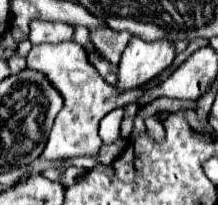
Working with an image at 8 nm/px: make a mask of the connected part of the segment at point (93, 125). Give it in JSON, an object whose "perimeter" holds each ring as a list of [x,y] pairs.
{"perimeter":[[[63,41],[32,45],[32,49],[26,55],[26,63],[28,63],[28,67],[42,71],[52,81],[52,85],[56,85],[60,95],[64,97],[64,109],[58,113],[54,127],[50,131],[50,137],[48,137],[48,145],[42,153],[42,157],[48,161],[60,159],[60,157],[76,157],[76,155],[94,157],[102,145],[102,139],[98,137],[100,119],[116,107],[124,107],[132,101],[140,101],[146,91],[160,85],[160,81],[164,81],[172,73],[172,69],[178,67],[176,63],[172,63],[164,73],[160,73],[156,79],[152,79],[144,87],[138,87],[138,89],[132,89],[126,93],[116,93],[112,89],[112,85],[108,85],[106,79],[92,65],[86,49],[80,43]]]}

